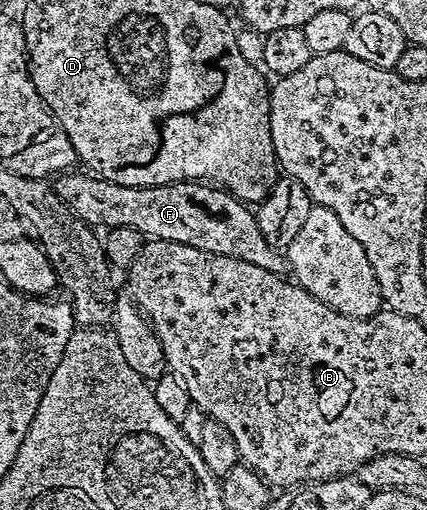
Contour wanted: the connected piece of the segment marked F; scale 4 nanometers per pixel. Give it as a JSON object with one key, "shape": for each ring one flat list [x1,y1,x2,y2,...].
{"shape":[[68,169,62,173,56,174,53,179,53,186,57,197,64,203,68,209,72,211,78,219,83,220,88,225,96,225,100,223,103,229,111,227,132,227,139,231,140,236,150,237,152,239,164,239,165,241,177,241,178,243,184,243,185,245,193,245,197,249,205,249,209,253,217,253,218,255,224,255,225,257,233,257,234,259,240,259,241,261,249,261,253,265,261,265,261,269,269,269,270,271,282,272,285,267,285,259,282,254,279,255,271,248,273,245,272,240,266,235,263,235,261,229,258,227,258,221,256,219,256,212,252,210,248,204,244,203,241,199,236,199,230,191,224,191,222,189,216,189,211,185,204,185,199,181,160,181,157,183,150,183,146,187,134,187,133,185,121,185,120,183,114,183,108,179,102,177,96,177,94,174,86,173,82,175,79,171,74,169]]}

